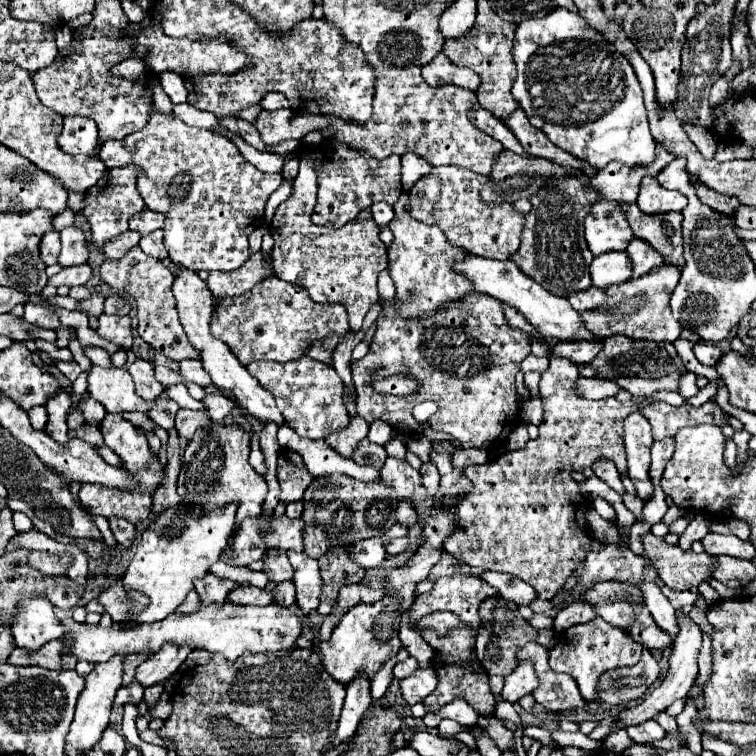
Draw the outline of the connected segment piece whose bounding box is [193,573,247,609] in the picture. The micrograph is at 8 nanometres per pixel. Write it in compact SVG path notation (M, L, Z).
M207 573L203 579L195 579L195 591L201 599L201 605L199 609L211 605L211 603L217 603L219 607L225 603L227 595L237 589L237 587L243 587L247 583L233 583L233 581L227 581L227 579L219 579L215 577L213 573Z

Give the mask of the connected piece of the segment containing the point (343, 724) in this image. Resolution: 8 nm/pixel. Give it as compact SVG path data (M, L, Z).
M357 675L353 683L347 683L347 697L345 697L343 713L341 713L339 727L335 733L335 741L325 751L339 745L343 739L349 739L355 735L359 721L363 713L369 709L369 705L371 705L371 681L367 675Z

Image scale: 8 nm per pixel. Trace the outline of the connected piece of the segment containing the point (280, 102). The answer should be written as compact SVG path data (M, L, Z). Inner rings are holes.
M269 93L269 95L265 95L265 99L261 99L259 107L267 109L267 111L277 111L277 109L289 107L289 101L281 93Z

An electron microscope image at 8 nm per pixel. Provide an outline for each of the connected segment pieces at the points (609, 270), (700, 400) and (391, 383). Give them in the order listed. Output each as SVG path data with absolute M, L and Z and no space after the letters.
M609 251L605 255L597 255L591 263L593 287L607 289L615 283L623 283L629 279L631 269L633 265L629 263L629 255L625 255L625 251Z
M707 385L707 387L703 387L703 389L699 389L699 393L695 395L695 397L691 397L691 399L687 399L687 403L689 405L693 405L693 407L701 407L703 403L707 403L709 399L713 399L715 397L715 393L717 393L717 385Z
M391 375L387 379L379 379L373 383L375 391L379 393L391 393L391 395L409 395L419 389L419 383L413 379L407 379L405 375Z

